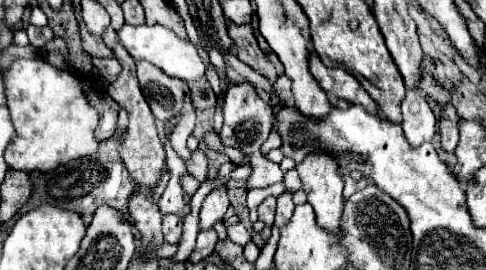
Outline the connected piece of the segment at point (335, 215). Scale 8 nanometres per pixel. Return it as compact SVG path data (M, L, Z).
M312 150L300 164L296 164L296 170L302 180L302 190L308 194L308 202L316 212L318 224L336 232L340 228L344 204L344 180L336 158L322 150Z

